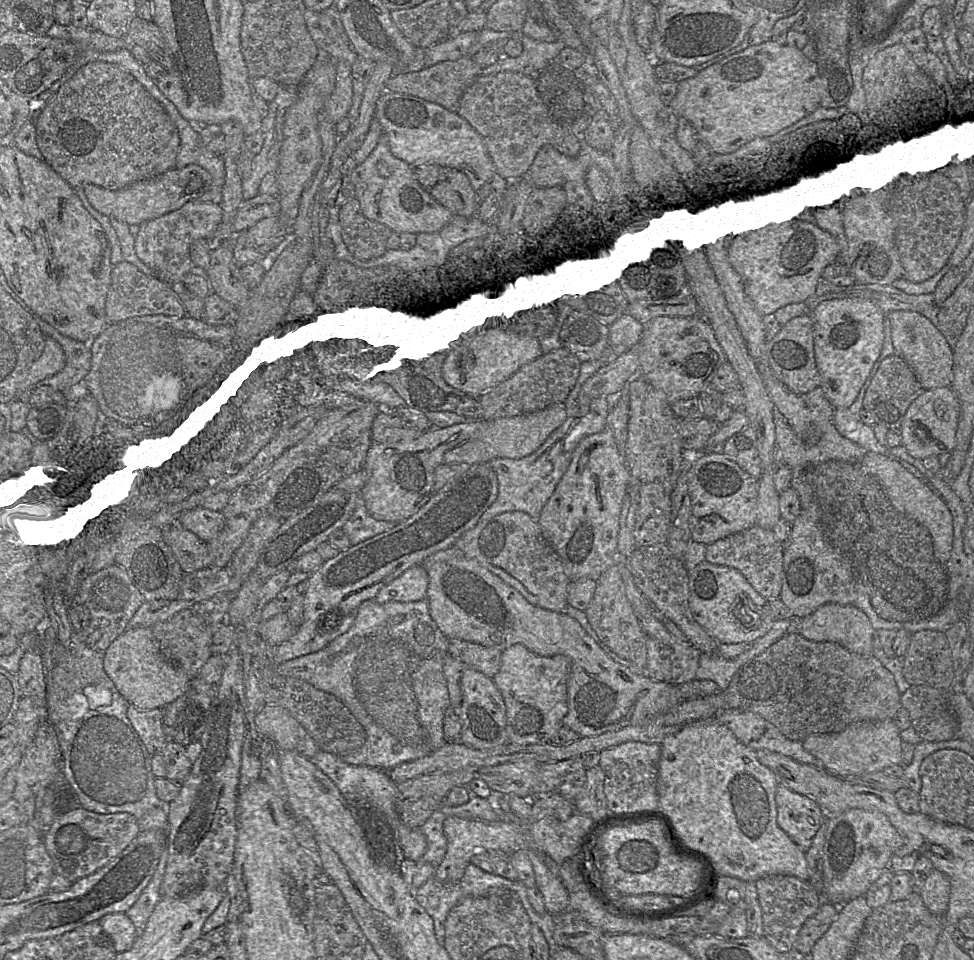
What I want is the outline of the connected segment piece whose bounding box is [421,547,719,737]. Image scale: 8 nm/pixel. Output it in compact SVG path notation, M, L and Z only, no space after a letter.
M455 547L427 557L421 565L429 577L426 594L429 614L448 639L499 650L521 644L539 656L562 655L570 660L568 712L563 725L580 737L645 725L687 699L719 692L711 680L694 679L672 685L634 673L614 661L576 619L532 605L521 593Z

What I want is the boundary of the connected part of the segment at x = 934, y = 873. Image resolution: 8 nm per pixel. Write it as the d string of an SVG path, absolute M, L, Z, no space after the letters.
M934 868L925 880L919 895L931 913L943 916L948 909L950 891L949 878Z

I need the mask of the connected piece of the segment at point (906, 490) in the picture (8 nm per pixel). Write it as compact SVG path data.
M866 452L861 466L879 481L897 511L928 529L932 537L934 556L940 563L945 564L950 558L953 546L953 517L942 498L929 485L887 456Z

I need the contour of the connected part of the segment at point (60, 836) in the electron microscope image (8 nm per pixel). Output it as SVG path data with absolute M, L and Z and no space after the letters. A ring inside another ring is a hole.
M79 806L58 813L43 833L42 842L53 872L73 882L115 857L137 832L135 819L126 812L99 813Z

